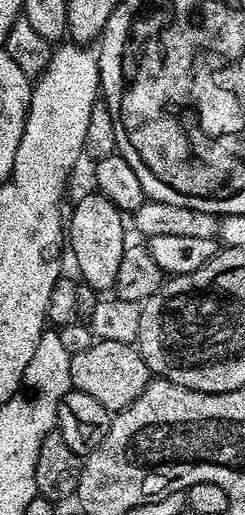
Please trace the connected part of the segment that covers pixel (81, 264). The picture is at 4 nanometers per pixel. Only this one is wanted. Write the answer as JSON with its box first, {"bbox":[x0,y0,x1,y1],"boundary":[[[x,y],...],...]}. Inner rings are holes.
{"bbox":[68,192,127,292],"boundary":[[[97,192],[84,195],[68,217],[68,248],[74,254],[81,281],[97,292],[115,287],[118,267],[127,239],[124,240],[123,213],[108,198]]]}

